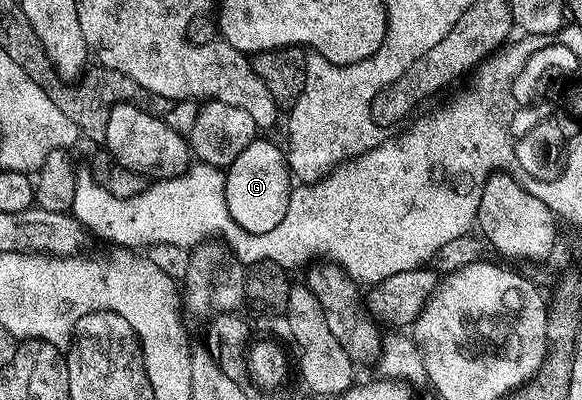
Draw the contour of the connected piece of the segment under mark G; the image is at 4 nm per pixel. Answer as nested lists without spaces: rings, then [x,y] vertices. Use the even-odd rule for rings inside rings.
[[[262,139],[251,141],[249,147],[245,147],[245,151],[241,151],[241,155],[237,155],[237,159],[226,166],[225,174],[225,203],[228,204],[229,215],[244,234],[264,233],[285,219],[293,178],[280,146],[278,149],[273,142]]]

